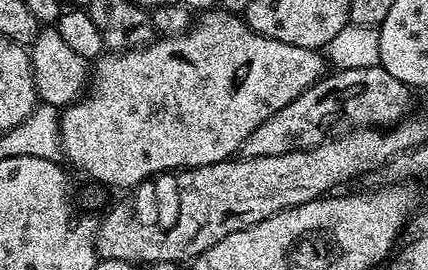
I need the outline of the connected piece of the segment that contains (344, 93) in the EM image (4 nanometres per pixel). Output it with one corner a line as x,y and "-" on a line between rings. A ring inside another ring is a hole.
381,66
333,70
313,87
294,97
286,109
278,109
274,117
262,121
262,125
244,139
239,154
246,159
278,157
282,153
314,149
327,139
344,135
357,127
391,128
409,112
410,95
410,88
398,81
398,77
390,77

